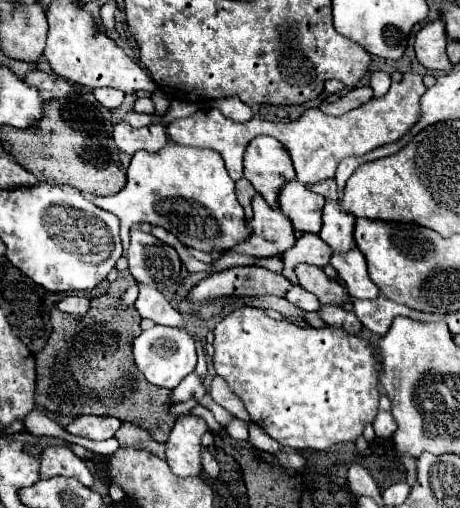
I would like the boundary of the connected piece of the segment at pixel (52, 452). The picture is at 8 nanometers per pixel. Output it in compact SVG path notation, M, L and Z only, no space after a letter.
M55 445L43 451L41 455L41 479L51 479L55 475L63 477L75 477L83 485L93 487L93 475L87 469L85 461L77 457L71 447L67 445Z

